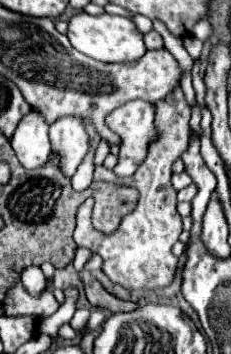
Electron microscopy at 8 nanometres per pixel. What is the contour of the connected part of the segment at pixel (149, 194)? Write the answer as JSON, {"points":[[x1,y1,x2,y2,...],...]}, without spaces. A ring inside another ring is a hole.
{"points":[[181,88,173,90,167,98,155,104,155,122,157,122,157,142,149,142,149,156,137,168,137,172,129,178,117,178,117,184,133,186,139,190,139,202,133,212,129,212,119,228,113,234,103,234,93,228,91,212,93,212,93,198,87,198,77,210,77,228,75,228,75,242,77,246,89,248,91,252,103,258,103,272,109,276,113,284,119,284,127,290,139,288,165,288,173,282,179,258,171,252,173,244,179,240,183,232,181,216,177,212,177,192,171,188,171,166,173,162,187,150,191,128,189,116,191,108,185,102]]}

